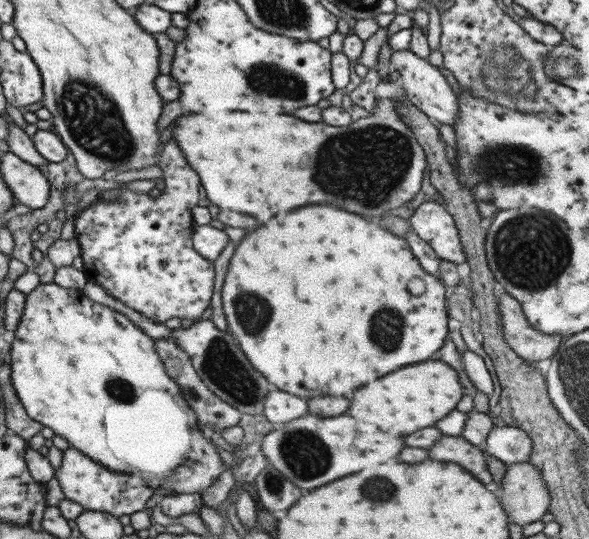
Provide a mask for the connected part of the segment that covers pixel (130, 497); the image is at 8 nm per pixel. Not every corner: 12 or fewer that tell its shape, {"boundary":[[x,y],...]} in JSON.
{"boundary":[[71,446],[54,477],[70,501],[118,518],[145,510],[141,477]]}

